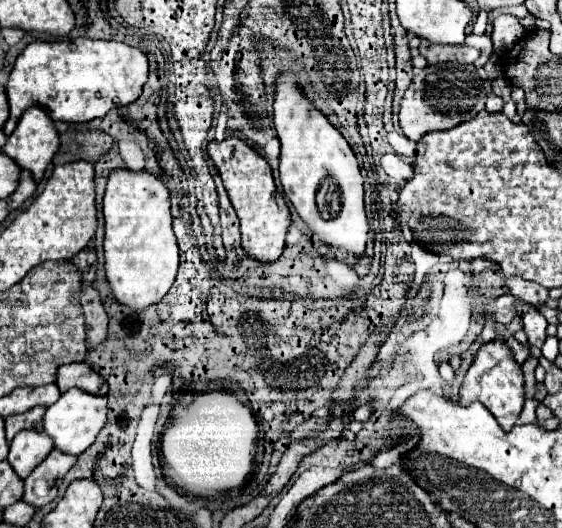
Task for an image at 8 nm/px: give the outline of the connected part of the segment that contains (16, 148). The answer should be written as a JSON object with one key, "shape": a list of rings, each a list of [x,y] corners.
{"shape":[[[31,106],[23,112],[15,132],[7,138],[3,152],[21,168],[27,168],[35,182],[39,182],[59,150],[59,136],[55,122],[41,106]]]}

